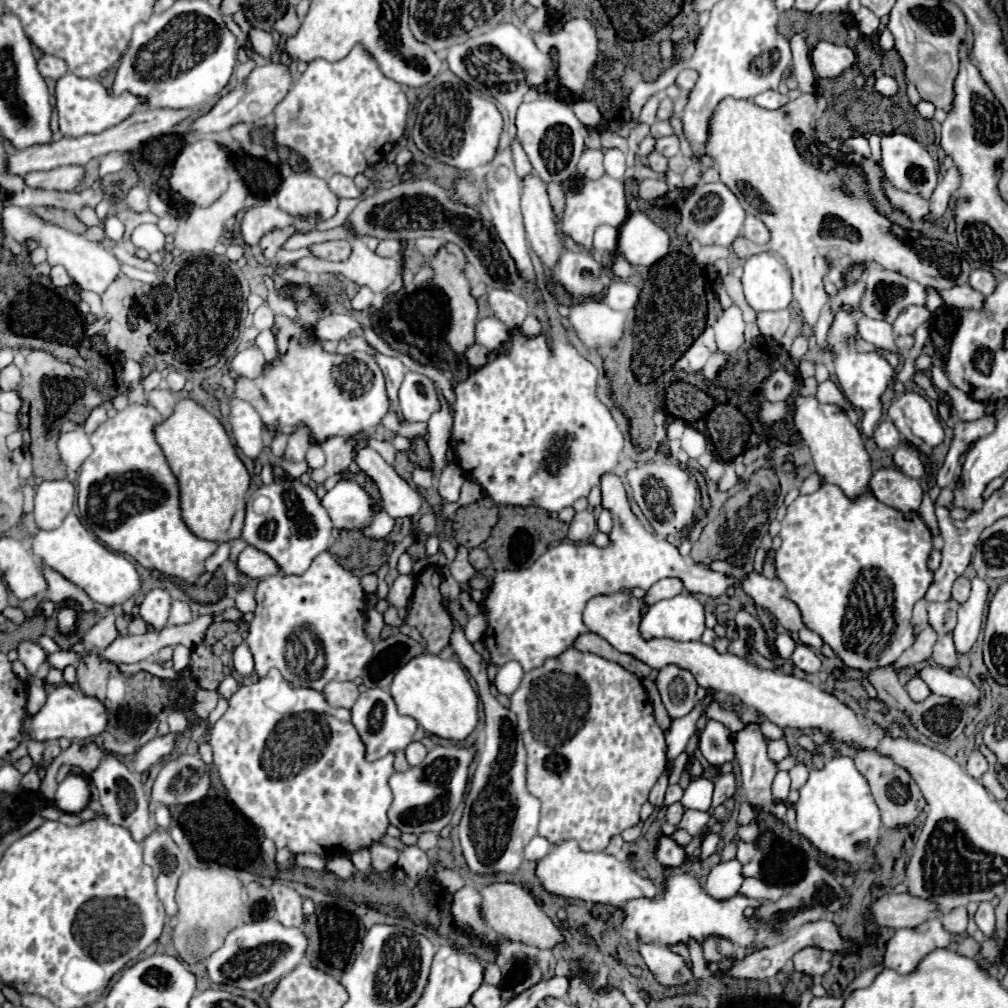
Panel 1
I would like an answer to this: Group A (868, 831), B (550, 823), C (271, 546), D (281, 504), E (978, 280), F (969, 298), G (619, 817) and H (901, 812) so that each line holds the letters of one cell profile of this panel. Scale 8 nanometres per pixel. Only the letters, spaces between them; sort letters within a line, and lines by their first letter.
A
B G
C D
E
F
H

